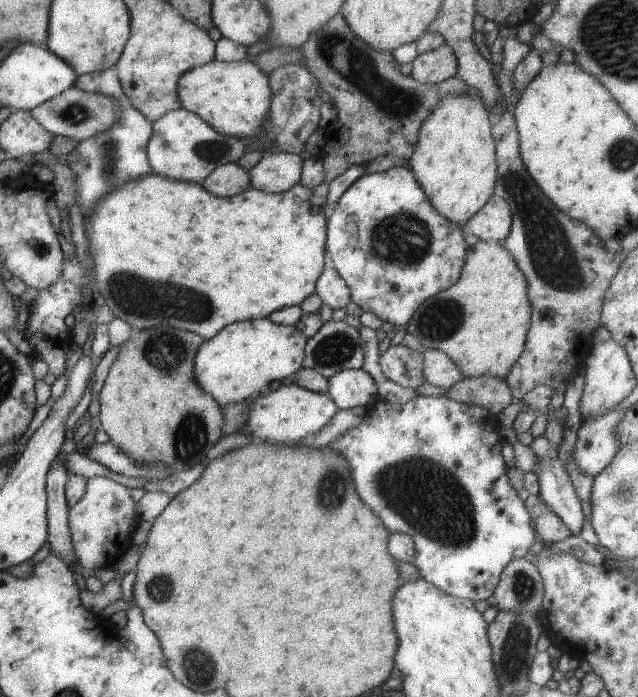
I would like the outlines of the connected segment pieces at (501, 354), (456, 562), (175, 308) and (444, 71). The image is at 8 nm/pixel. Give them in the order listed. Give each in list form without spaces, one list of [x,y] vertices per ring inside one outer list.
[[[479,241],[465,250],[465,261],[457,282],[417,306],[405,326],[406,332],[425,349],[439,350],[447,354],[453,366],[463,378],[493,376],[505,379],[523,351],[526,333],[530,324],[530,303],[523,274],[513,262],[513,256],[501,243]]]
[[[416,396],[405,402],[405,404],[392,404],[379,398],[373,406],[366,406],[365,414],[363,414],[363,418],[361,418],[361,422],[357,426],[345,430],[337,438],[333,438],[333,442],[325,444],[327,448],[341,454],[341,458],[349,466],[349,474],[361,504],[367,506],[381,520],[387,531],[405,534],[413,540],[415,552],[413,565],[419,571],[419,578],[433,584],[435,588],[447,595],[465,598],[473,603],[485,600],[493,594],[495,586],[499,582],[499,574],[501,574],[503,566],[509,564],[513,558],[524,556],[535,538],[535,532],[524,502],[519,500],[518,492],[510,485],[507,478],[508,468],[505,466],[503,456],[501,456],[504,440],[499,436],[498,429],[497,416],[478,405],[456,402],[441,396],[439,398]]]
[[[155,174],[141,176],[137,180],[129,180],[115,188],[111,194],[105,194],[101,202],[97,202],[94,212],[89,218],[83,219],[85,235],[89,242],[91,260],[93,260],[94,289],[103,297],[104,304],[113,312],[114,318],[127,322],[132,330],[149,328],[149,326],[171,326],[183,328],[193,334],[201,336],[204,340],[213,338],[219,330],[229,322],[247,320],[247,318],[263,319],[273,308],[281,309],[300,305],[305,298],[315,292],[315,282],[321,276],[325,264],[325,202],[327,202],[327,184],[322,181],[314,188],[305,188],[300,182],[295,182],[289,190],[279,193],[265,193],[258,189],[246,189],[240,194],[229,197],[217,197],[209,194],[200,184],[193,182],[173,182],[167,178],[159,178]]]
[[[443,44],[436,50],[419,53],[411,62],[411,77],[420,84],[438,84],[456,76],[458,63],[453,50]]]

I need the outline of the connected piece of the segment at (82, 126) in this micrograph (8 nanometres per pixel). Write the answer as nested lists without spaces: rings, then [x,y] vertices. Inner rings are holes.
[[[71,86],[69,90],[57,94],[54,98],[45,100],[30,111],[33,119],[53,136],[63,136],[71,140],[82,141],[103,132],[117,120],[117,104],[113,98],[97,92],[83,92]]]

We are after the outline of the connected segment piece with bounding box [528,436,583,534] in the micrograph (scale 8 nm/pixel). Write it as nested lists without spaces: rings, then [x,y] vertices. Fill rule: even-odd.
[[[537,436],[528,448],[533,456],[537,458],[532,473],[537,477],[537,484],[539,485],[538,498],[541,498],[543,505],[549,508],[565,524],[571,534],[579,534],[583,523],[580,501],[573,491],[570,477],[558,459],[557,448],[553,448],[544,436]]]

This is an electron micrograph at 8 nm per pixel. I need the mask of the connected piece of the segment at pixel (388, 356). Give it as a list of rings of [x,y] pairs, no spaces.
[[[402,343],[389,346],[379,356],[379,366],[384,378],[403,388],[417,389],[423,383],[421,356]]]

